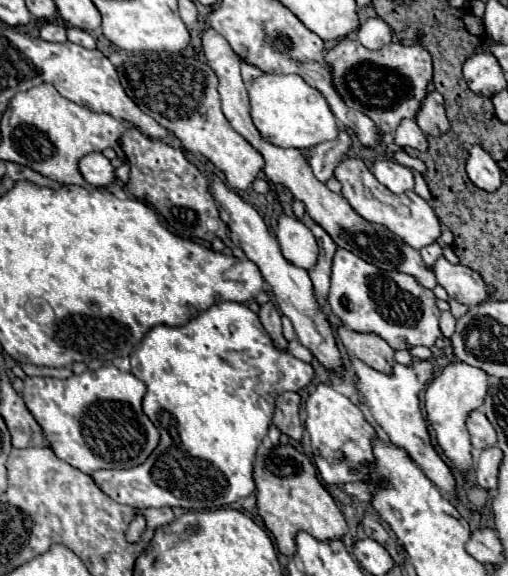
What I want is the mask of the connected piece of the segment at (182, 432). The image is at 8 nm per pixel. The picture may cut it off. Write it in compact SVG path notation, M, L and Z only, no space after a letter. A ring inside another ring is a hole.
M237 302L213 304L183 326L155 326L145 334L139 346L141 354L139 348L131 354L131 374L147 386L143 412L159 430L161 440L155 452L135 468L95 470L91 474L95 484L115 502L133 508L181 506L185 510L209 510L251 496L255 492L253 460L271 422L267 416L273 414L273 404L279 394L285 390L299 390L313 380L315 374L311 364L297 360L289 352L279 352L261 326L259 316ZM255 406L261 406L261 418Z

